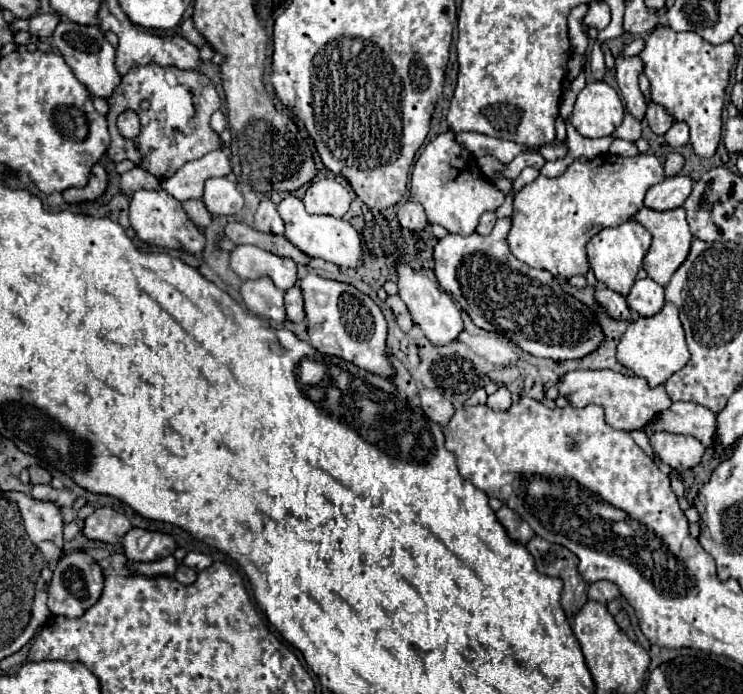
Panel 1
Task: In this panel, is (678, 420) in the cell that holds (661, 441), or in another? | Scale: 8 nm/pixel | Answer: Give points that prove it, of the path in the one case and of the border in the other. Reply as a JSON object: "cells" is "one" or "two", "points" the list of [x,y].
{"cells":"two","points":[[650,434],[659,431],[666,431],[674,434],[690,435],[694,436],[696,440],[699,440],[702,444],[704,444],[704,446],[707,447]]}

